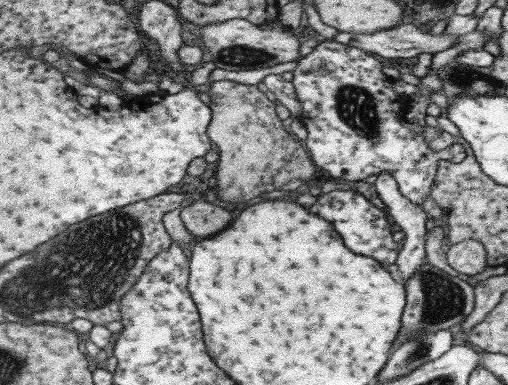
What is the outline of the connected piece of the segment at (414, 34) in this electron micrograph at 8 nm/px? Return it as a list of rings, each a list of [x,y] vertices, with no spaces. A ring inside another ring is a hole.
[[[407,24],[370,34],[339,32],[333,38],[339,43],[362,48],[371,54],[398,60],[411,59],[421,53],[434,55],[453,46],[458,42],[458,37],[459,35],[446,35],[446,33],[431,35],[416,25]]]

